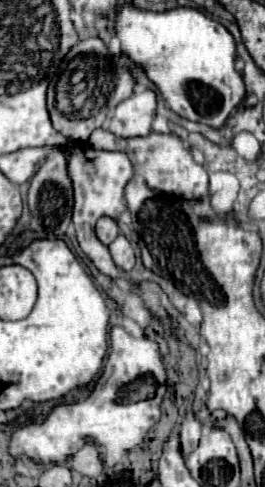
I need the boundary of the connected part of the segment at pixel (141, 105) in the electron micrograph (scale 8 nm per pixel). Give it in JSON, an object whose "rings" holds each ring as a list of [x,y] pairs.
{"rings":[[[146,89],[144,93],[134,93],[116,107],[110,131],[118,137],[142,137],[150,133],[158,107],[156,93]]]}

